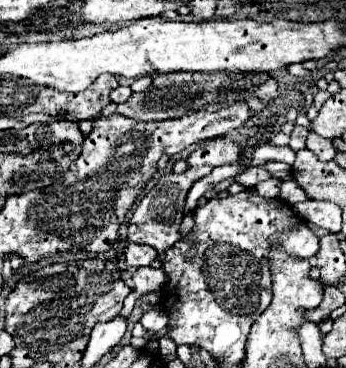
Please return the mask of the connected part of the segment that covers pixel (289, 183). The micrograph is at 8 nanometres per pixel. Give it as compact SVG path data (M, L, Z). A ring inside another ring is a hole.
M285 177L281 184L281 192L279 199L283 199L285 203L295 205L296 203L303 202L308 199L306 193L295 183L295 178Z

